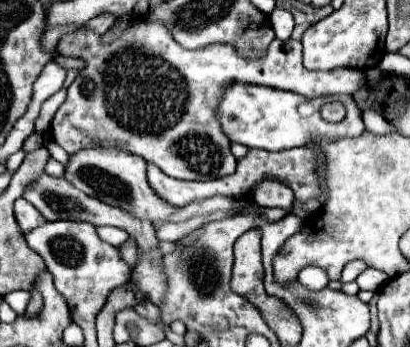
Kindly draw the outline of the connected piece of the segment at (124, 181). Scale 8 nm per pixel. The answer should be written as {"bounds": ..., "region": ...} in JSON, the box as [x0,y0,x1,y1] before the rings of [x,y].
{"bounds":[64,147,176,219],"region":[[[86,147],[70,155],[70,161],[64,171],[64,179],[68,179],[74,187],[84,191],[86,195],[92,195],[112,207],[120,207],[138,219],[166,219],[170,213],[176,211],[176,207],[162,203],[160,197],[154,195],[154,191],[148,187],[146,181],[146,161],[138,155],[132,155],[128,151],[122,151],[118,147]]]}

